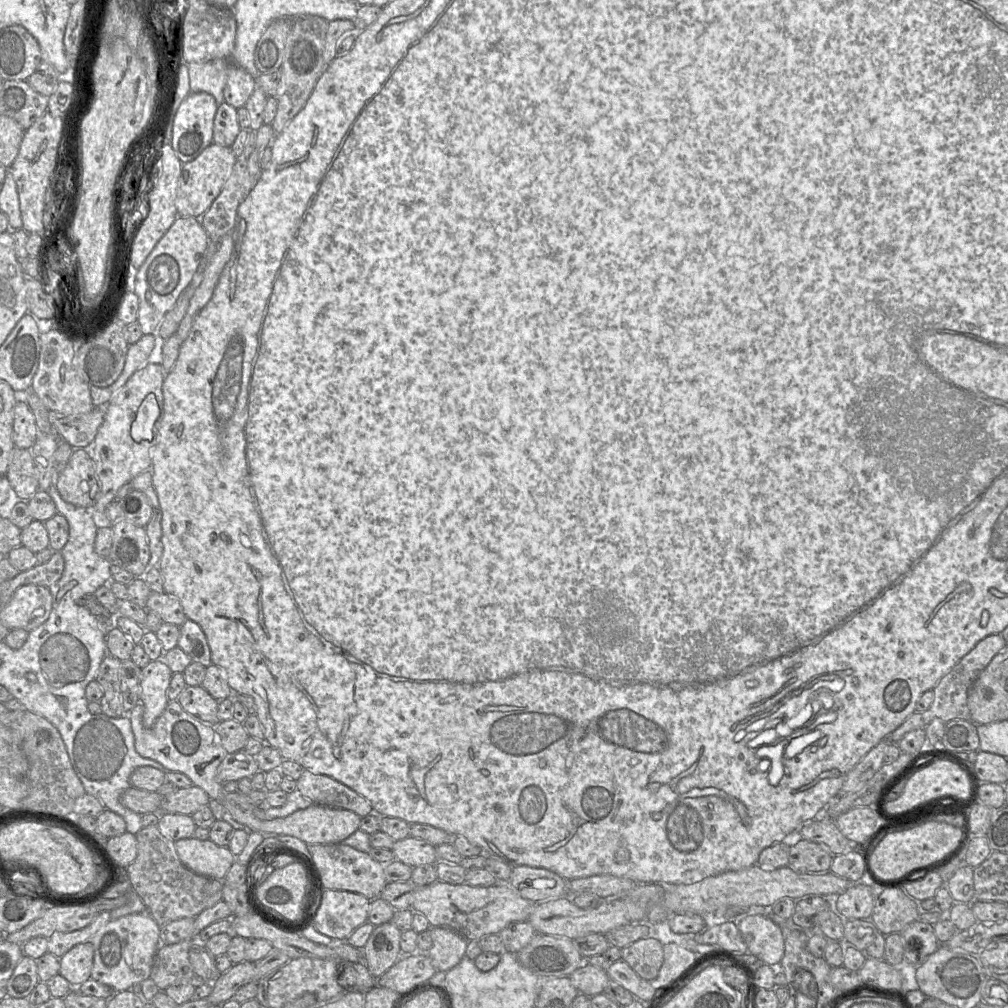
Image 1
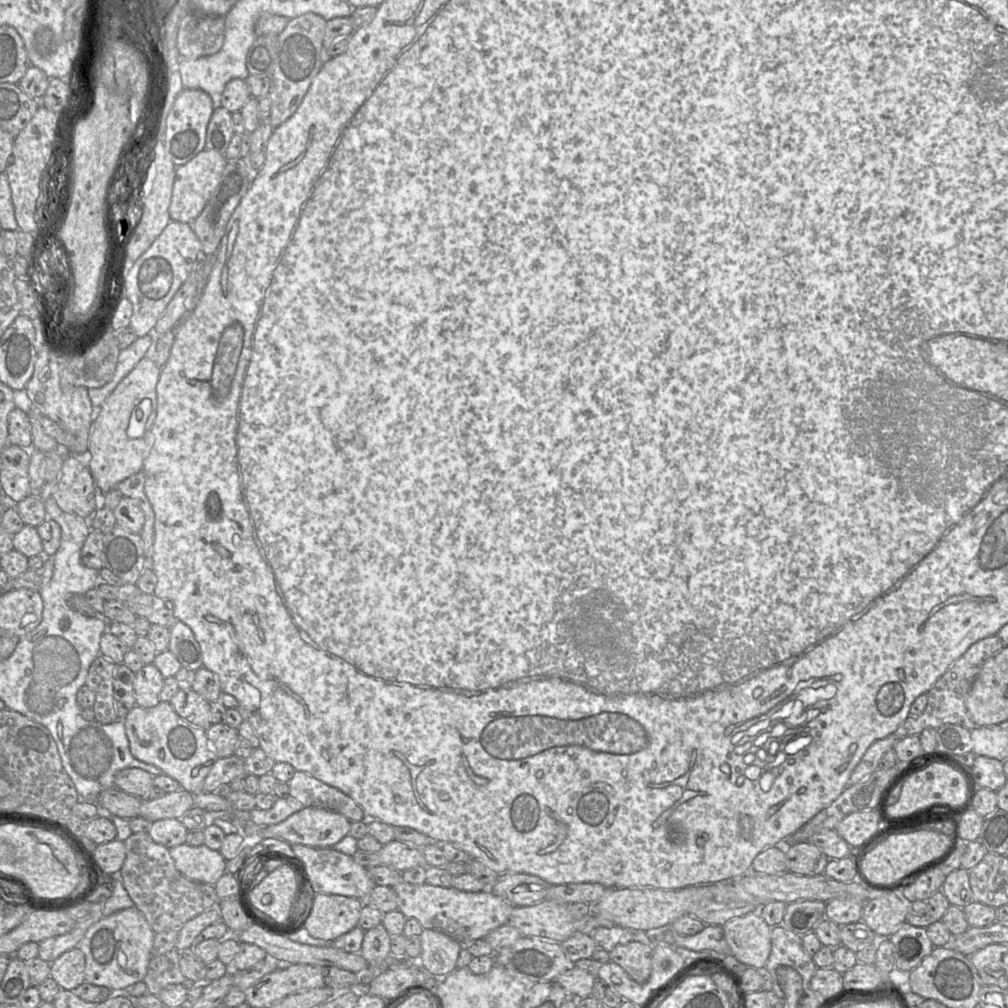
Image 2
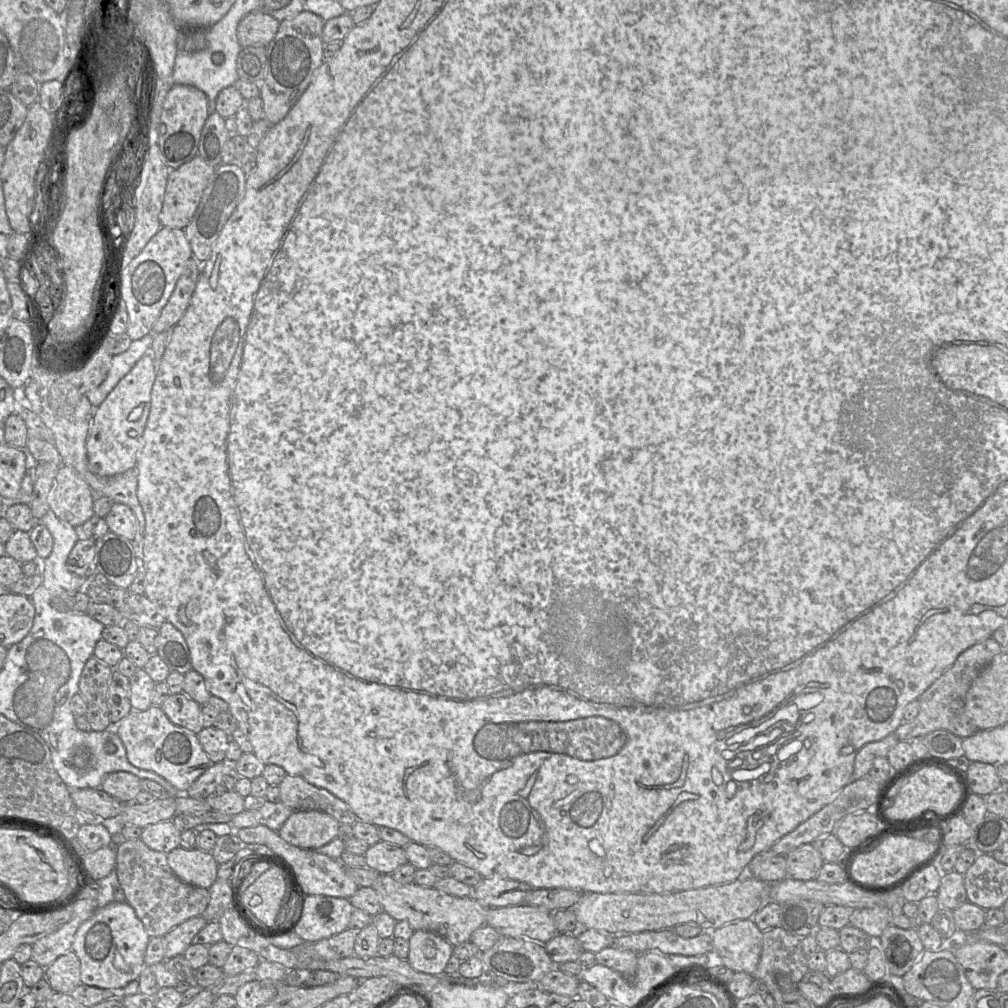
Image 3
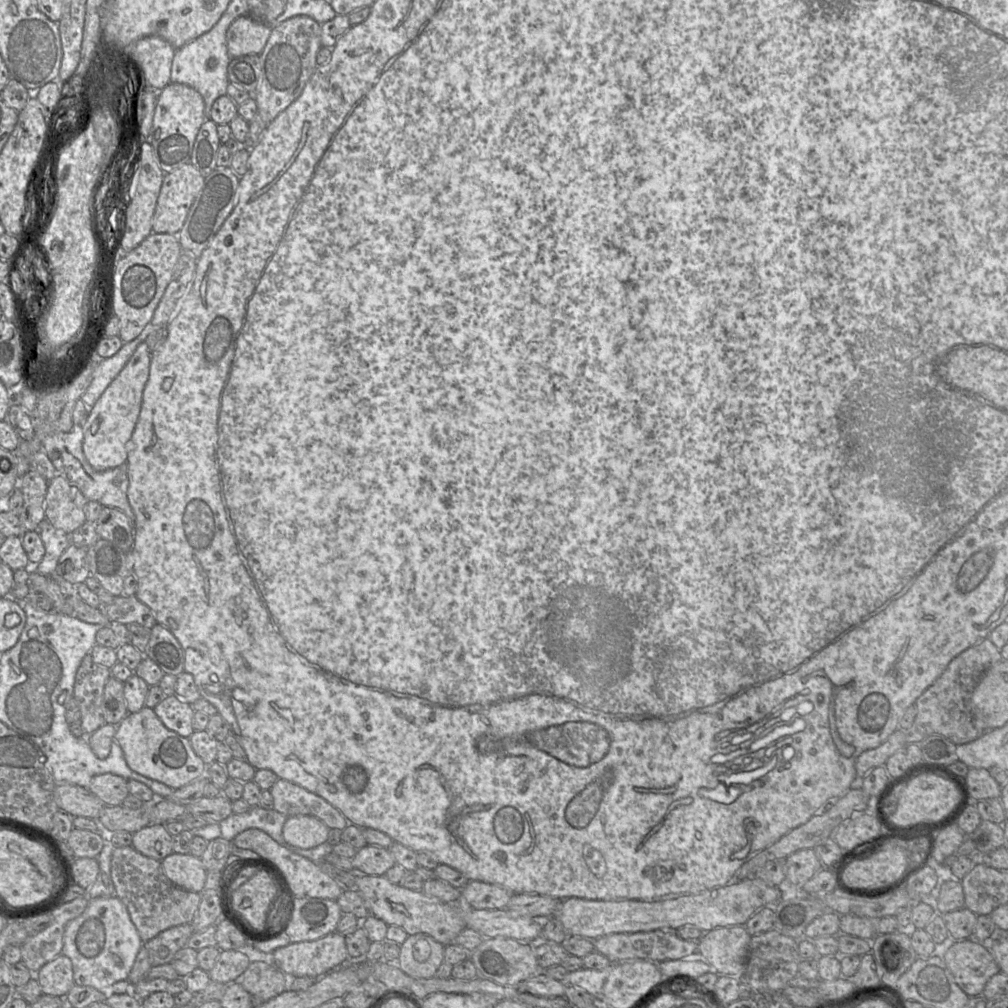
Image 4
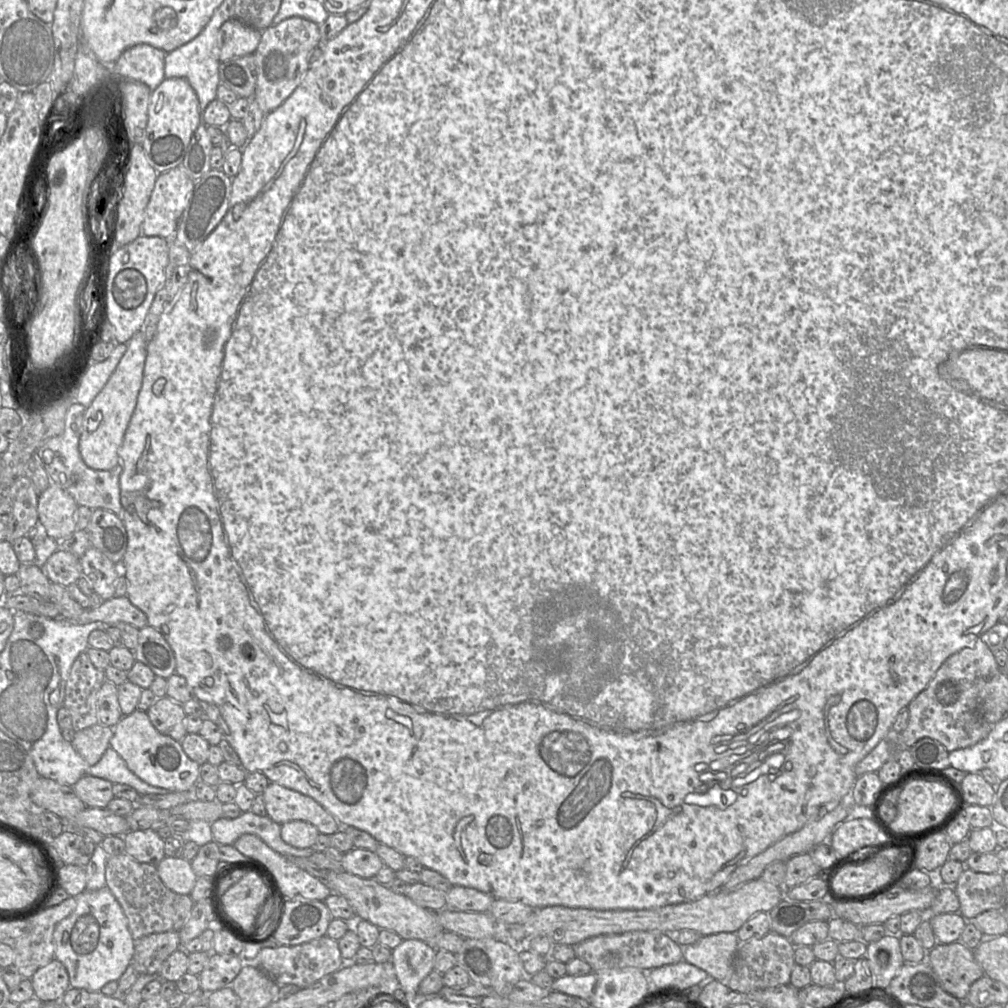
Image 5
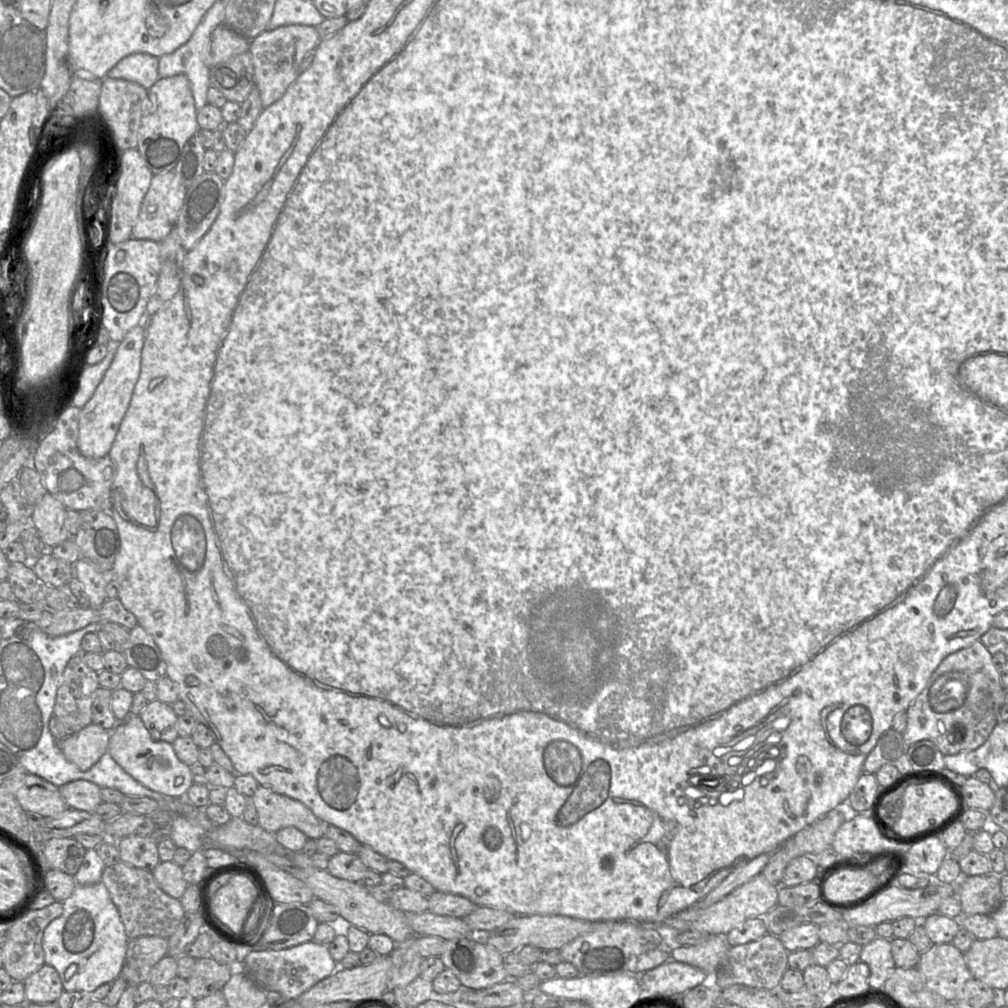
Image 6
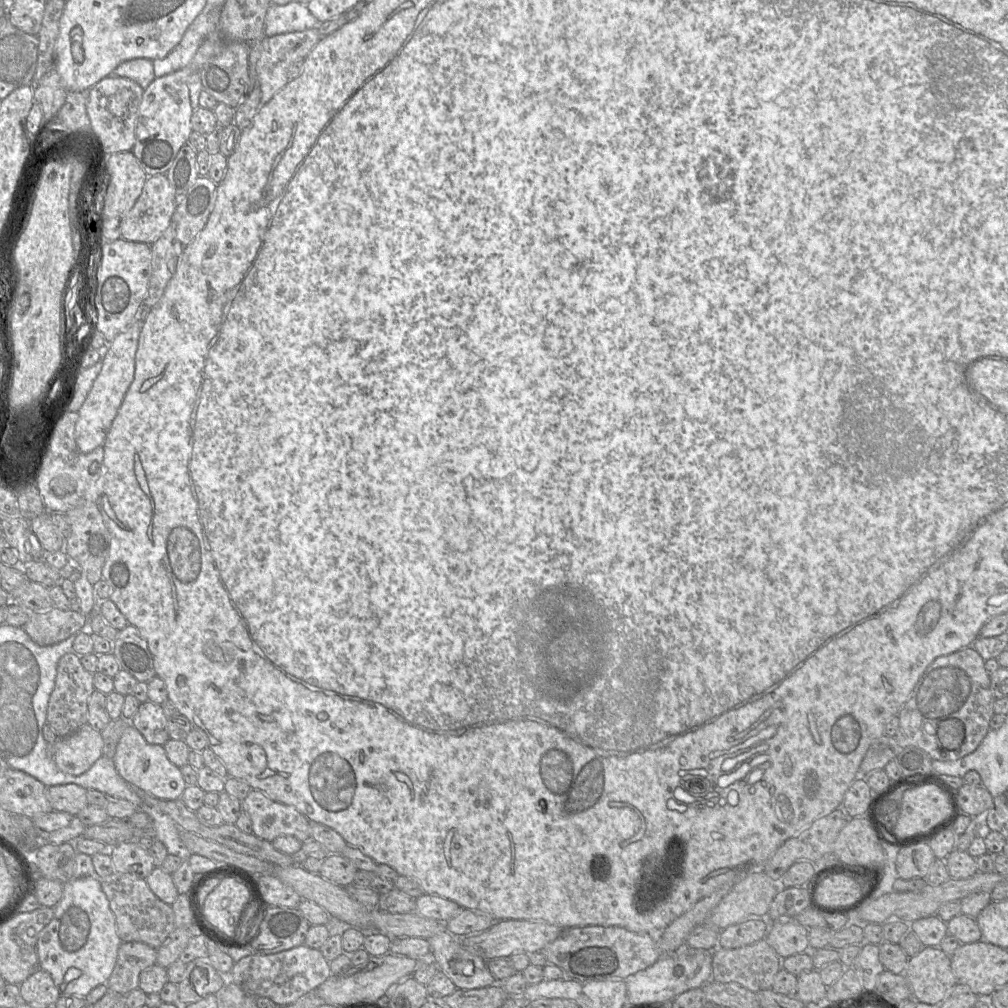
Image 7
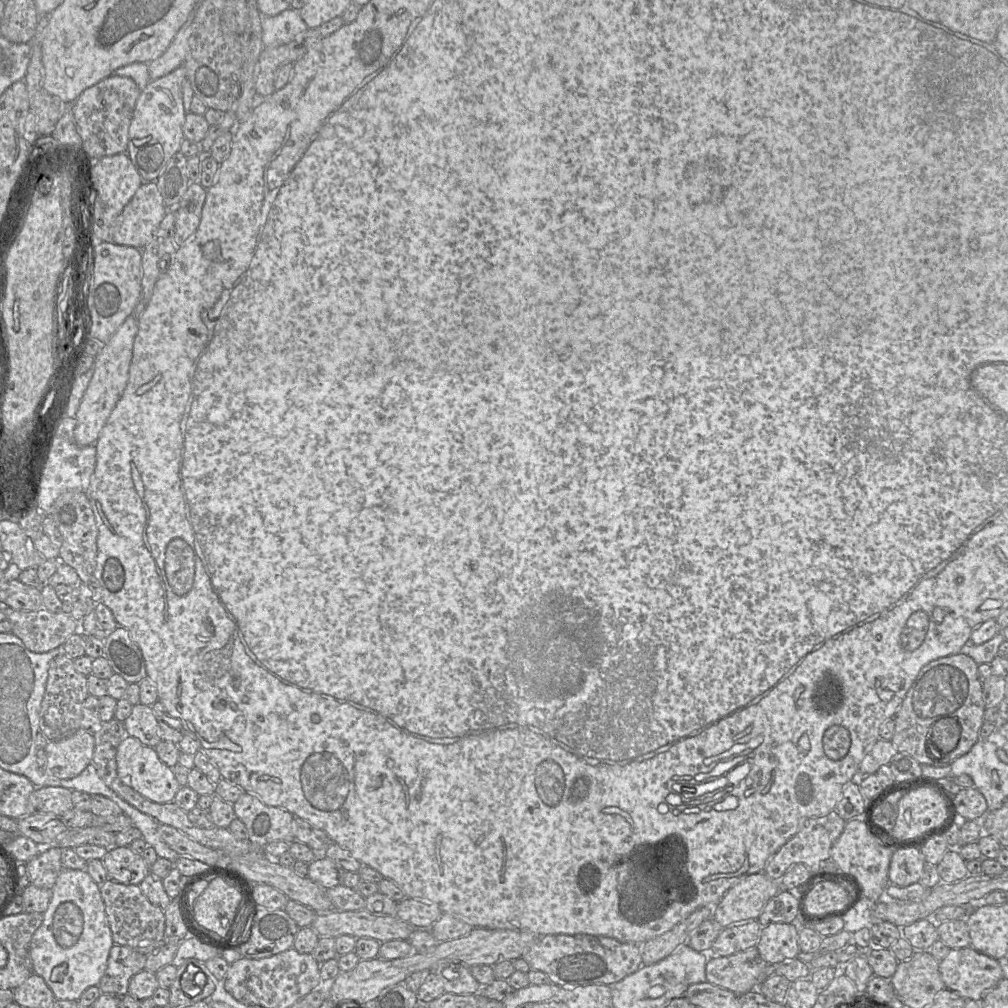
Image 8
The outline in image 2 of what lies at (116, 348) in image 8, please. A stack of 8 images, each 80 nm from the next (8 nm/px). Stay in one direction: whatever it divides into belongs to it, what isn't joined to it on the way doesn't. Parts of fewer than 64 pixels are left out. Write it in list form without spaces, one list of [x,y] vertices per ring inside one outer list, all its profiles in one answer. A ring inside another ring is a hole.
[[[143,357],[97,409],[88,438],[88,449],[82,457],[104,494],[116,488],[129,476],[143,470],[144,460],[153,445],[152,426],[156,416],[156,386],[161,368]]]

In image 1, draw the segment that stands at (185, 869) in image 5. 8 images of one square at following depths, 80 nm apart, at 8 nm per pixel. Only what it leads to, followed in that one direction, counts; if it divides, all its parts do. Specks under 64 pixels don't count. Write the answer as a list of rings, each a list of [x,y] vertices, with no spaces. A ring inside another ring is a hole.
[[[180,839],[175,842],[175,848],[186,868],[217,880],[223,880],[236,861],[228,847],[218,846],[209,839]]]

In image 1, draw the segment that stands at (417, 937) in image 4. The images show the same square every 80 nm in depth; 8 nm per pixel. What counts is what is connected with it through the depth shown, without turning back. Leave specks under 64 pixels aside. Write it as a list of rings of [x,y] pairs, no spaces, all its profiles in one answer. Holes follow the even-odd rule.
[[[430,927],[432,947],[427,952],[439,972],[448,972],[465,957],[468,940],[459,933],[444,927]]]

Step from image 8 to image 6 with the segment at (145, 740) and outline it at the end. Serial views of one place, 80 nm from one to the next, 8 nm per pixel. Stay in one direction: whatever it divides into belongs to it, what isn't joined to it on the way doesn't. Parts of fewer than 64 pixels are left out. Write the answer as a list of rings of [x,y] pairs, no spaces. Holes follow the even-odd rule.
[[[159,700],[150,701],[139,717],[153,740],[172,744],[179,737],[176,729],[178,713],[173,705]]]

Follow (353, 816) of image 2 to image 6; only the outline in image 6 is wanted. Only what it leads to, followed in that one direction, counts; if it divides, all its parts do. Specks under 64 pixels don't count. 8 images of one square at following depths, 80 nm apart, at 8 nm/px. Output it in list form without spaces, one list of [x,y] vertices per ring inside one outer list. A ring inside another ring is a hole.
[[[259,786],[249,798],[258,814],[258,825],[264,830],[277,833],[285,827],[295,827],[308,839],[318,839],[325,835],[330,825],[318,817],[302,802]]]

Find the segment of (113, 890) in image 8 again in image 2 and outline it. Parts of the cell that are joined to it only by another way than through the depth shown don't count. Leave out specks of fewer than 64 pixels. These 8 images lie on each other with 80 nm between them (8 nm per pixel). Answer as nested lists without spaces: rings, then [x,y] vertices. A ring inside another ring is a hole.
[[[132,833],[124,841],[126,857],[119,871],[124,888],[155,933],[180,929],[199,914],[218,906],[213,885],[199,883],[183,876],[175,867],[170,849],[154,842],[148,833]]]

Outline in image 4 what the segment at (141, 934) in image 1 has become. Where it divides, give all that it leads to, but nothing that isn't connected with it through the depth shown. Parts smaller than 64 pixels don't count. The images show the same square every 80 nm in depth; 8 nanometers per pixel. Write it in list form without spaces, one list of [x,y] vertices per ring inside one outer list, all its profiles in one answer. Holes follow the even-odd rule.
[[[116,895],[90,899],[85,911],[66,926],[63,942],[62,954],[72,962],[75,985],[98,990],[127,980],[144,944],[126,905]]]

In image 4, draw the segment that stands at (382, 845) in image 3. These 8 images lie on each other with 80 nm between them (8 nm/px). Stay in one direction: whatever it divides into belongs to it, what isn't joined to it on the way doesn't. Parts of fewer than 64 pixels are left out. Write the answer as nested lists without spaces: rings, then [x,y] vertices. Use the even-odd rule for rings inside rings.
[[[366,844],[357,850],[352,858],[353,868],[357,873],[369,876],[381,876],[396,862],[387,848]]]

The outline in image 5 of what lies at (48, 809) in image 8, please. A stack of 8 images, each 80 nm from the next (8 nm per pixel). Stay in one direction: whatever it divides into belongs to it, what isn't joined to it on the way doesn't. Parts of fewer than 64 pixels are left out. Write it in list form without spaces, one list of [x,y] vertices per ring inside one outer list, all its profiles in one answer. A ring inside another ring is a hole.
[[[83,776],[71,787],[88,808],[106,808],[114,798],[113,783],[106,779]]]

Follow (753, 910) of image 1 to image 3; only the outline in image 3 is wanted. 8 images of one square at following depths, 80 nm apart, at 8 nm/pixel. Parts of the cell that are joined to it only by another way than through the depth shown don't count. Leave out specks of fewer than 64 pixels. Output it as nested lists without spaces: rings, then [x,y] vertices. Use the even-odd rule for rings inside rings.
[[[752,919],[733,921],[712,931],[712,951],[726,968],[753,975],[760,959],[762,935]]]

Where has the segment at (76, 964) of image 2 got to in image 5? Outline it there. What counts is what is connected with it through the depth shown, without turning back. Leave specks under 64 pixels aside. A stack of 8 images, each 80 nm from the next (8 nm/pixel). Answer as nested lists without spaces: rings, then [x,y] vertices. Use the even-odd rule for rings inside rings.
[[[53,959],[36,971],[30,978],[34,995],[43,1003],[61,1002],[70,988],[66,967],[57,959]]]

